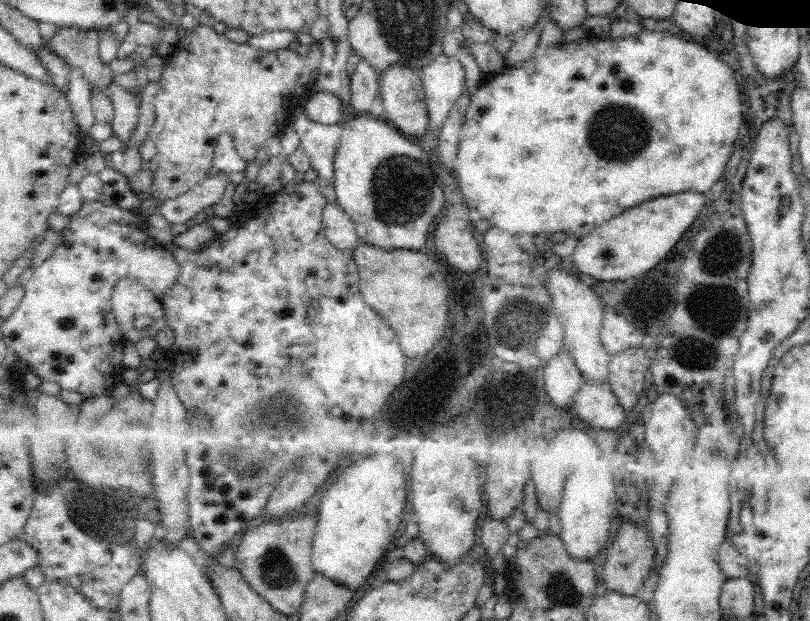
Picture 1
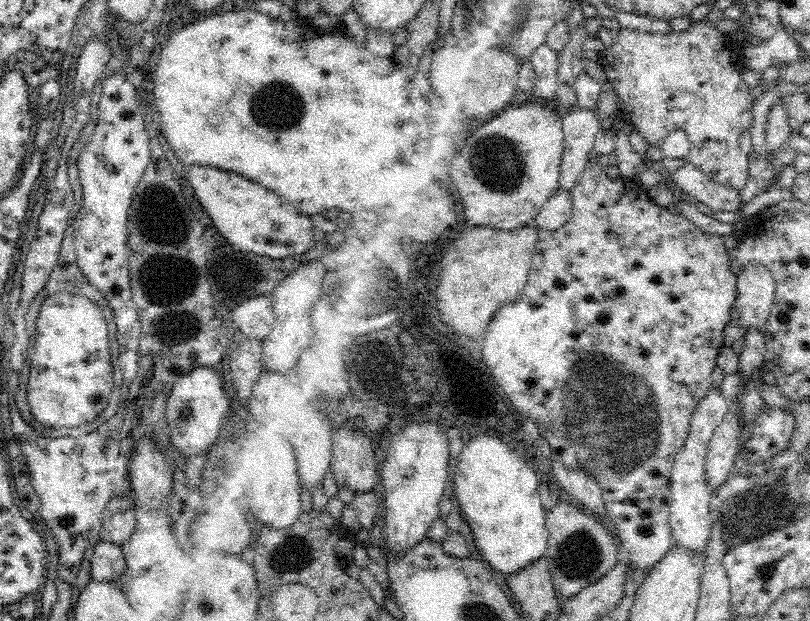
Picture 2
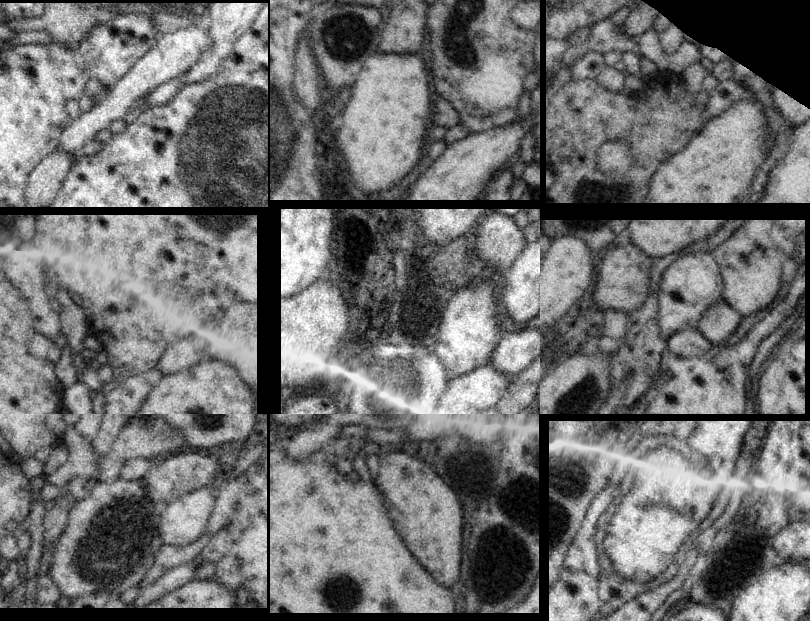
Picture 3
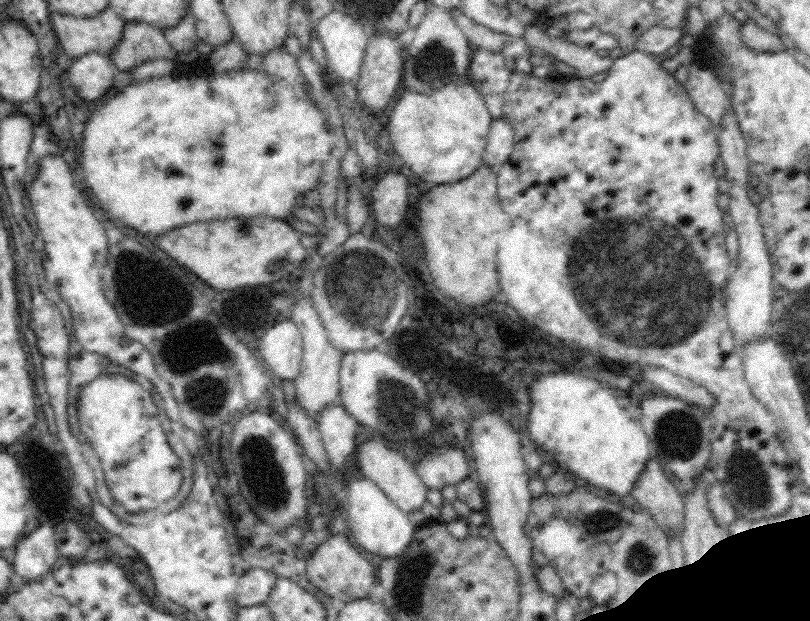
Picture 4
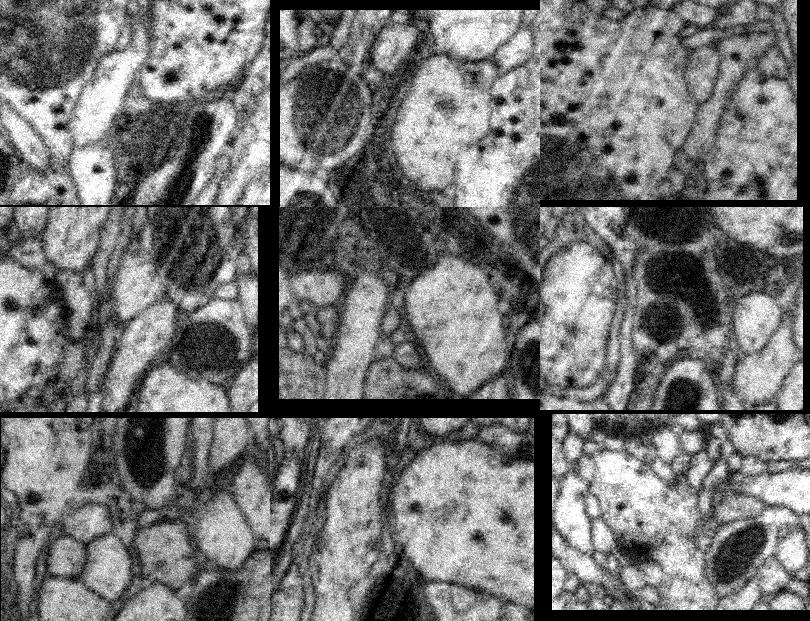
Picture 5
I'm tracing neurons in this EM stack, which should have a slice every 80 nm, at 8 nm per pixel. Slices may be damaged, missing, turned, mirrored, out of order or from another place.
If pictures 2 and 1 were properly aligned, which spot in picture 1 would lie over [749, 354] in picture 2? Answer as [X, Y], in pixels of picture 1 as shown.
[137, 362]

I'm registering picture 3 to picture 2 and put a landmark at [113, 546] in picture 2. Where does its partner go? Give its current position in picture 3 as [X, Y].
[703, 333]

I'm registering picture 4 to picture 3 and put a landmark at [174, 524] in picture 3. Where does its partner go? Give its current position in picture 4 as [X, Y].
[346, 26]

